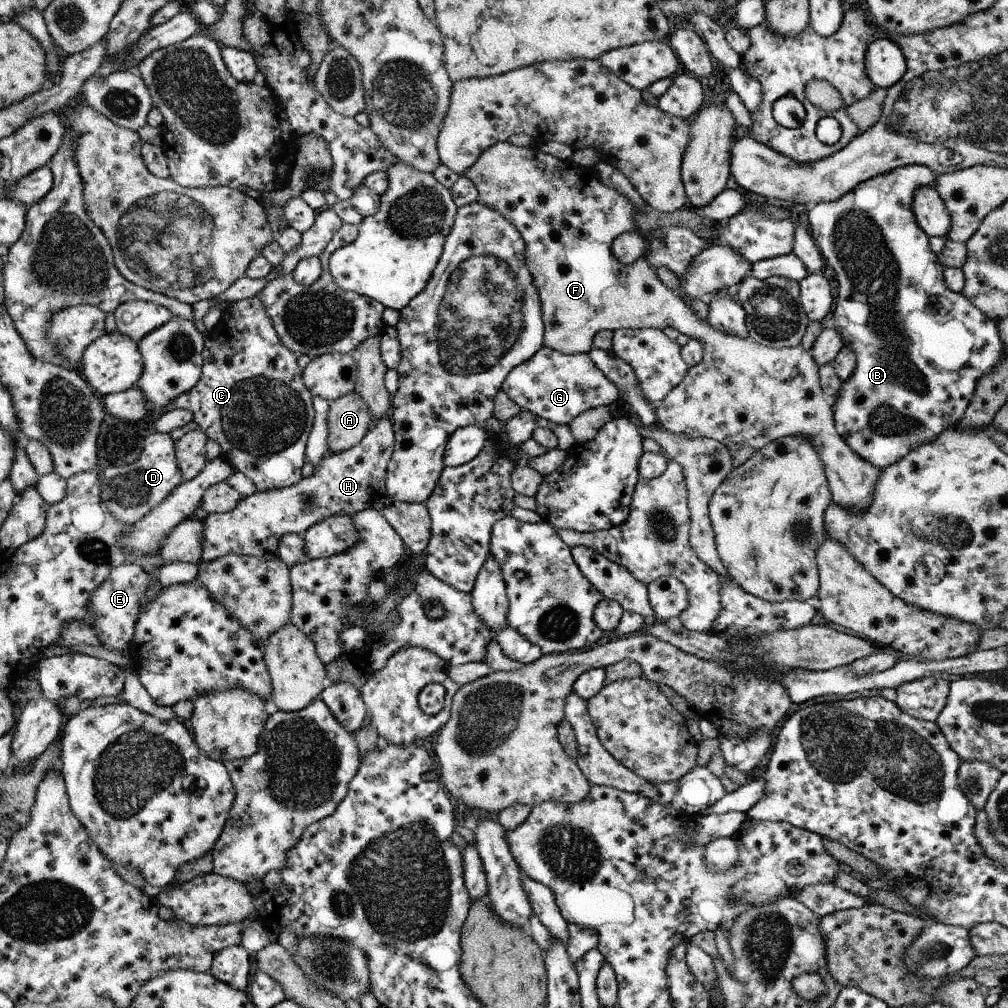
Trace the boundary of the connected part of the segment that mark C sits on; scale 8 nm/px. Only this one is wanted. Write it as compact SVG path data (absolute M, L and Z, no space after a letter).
M257 293L253 298L229 302L227 309L220 317L220 322L213 326L213 329L208 332L207 337L207 346L202 354L204 357L203 372L198 384L187 393L182 393L176 400L172 401L171 405L167 406L166 412L178 407L191 410L193 420L196 421L198 427L207 433L207 437L210 440L218 441L218 446L221 448L220 458L228 460L234 466L235 471L243 472L244 476L252 480L258 492L280 490L280 488L288 488L288 486L298 484L302 480L302 466L305 461L306 444L315 418L312 406L314 396L312 396L308 386L304 383L303 370L296 364L296 354L290 352L290 349L284 346L282 339L278 335L278 331L275 329L274 323L271 321L270 315L267 313L267 307L264 306L263 299Z

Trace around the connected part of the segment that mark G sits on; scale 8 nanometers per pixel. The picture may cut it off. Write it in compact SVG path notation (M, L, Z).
M548 346L540 347L530 360L512 369L502 388L522 411L527 410L540 419L566 426L587 410L608 406L621 398L619 386L600 372L588 353L562 354Z

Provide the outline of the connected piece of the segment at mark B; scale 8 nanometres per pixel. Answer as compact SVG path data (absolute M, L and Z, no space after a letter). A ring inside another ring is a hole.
M908 165L898 167L856 185L854 190L835 201L824 201L810 206L810 212L808 213L809 232L824 256L824 262L832 266L834 272L837 273L836 306L828 323L836 326L835 329L846 340L846 344L856 357L854 372L841 384L841 390L834 398L835 427L846 440L847 445L857 455L880 469L897 463L910 450L920 445L930 444L936 437L939 437L944 429L959 424L967 406L970 405L979 378L988 374L994 368L994 365L997 365L1005 357L1004 345L997 327L998 322L988 318L962 293L954 292L946 286L944 273L947 270L938 260L937 254L930 249L928 244L929 236L919 227L913 213L912 203L915 192L922 187L934 187L936 179L937 172L927 166Z

